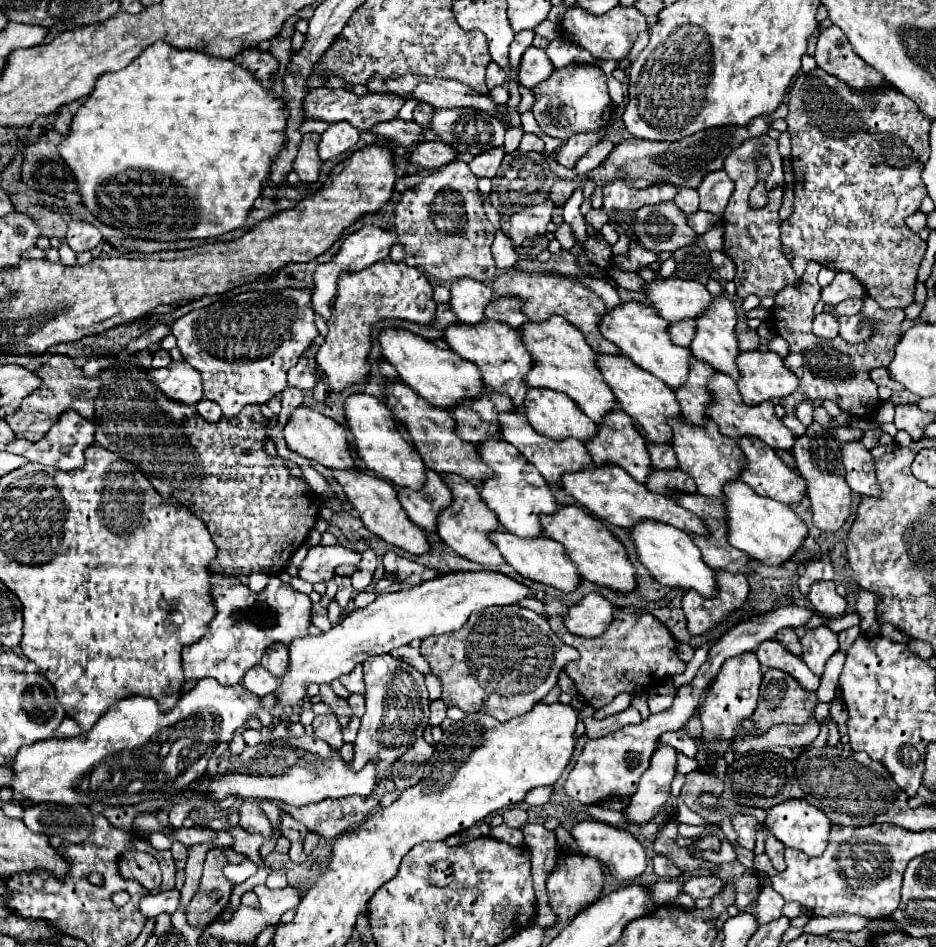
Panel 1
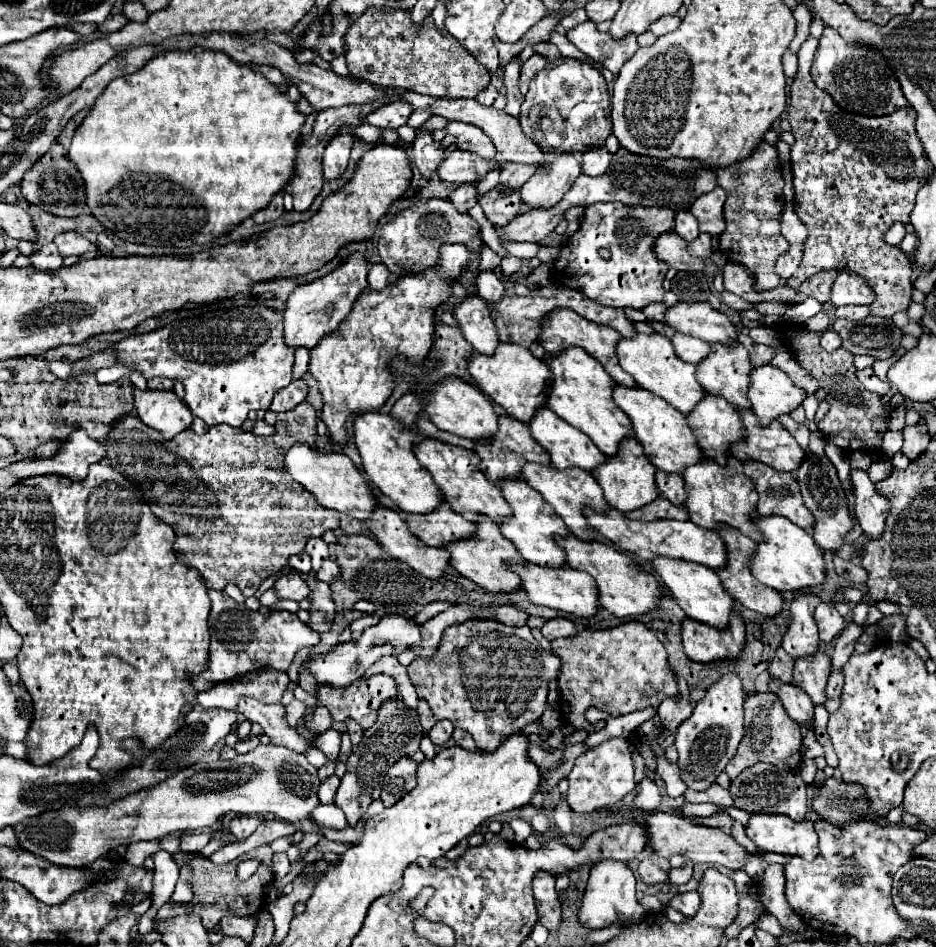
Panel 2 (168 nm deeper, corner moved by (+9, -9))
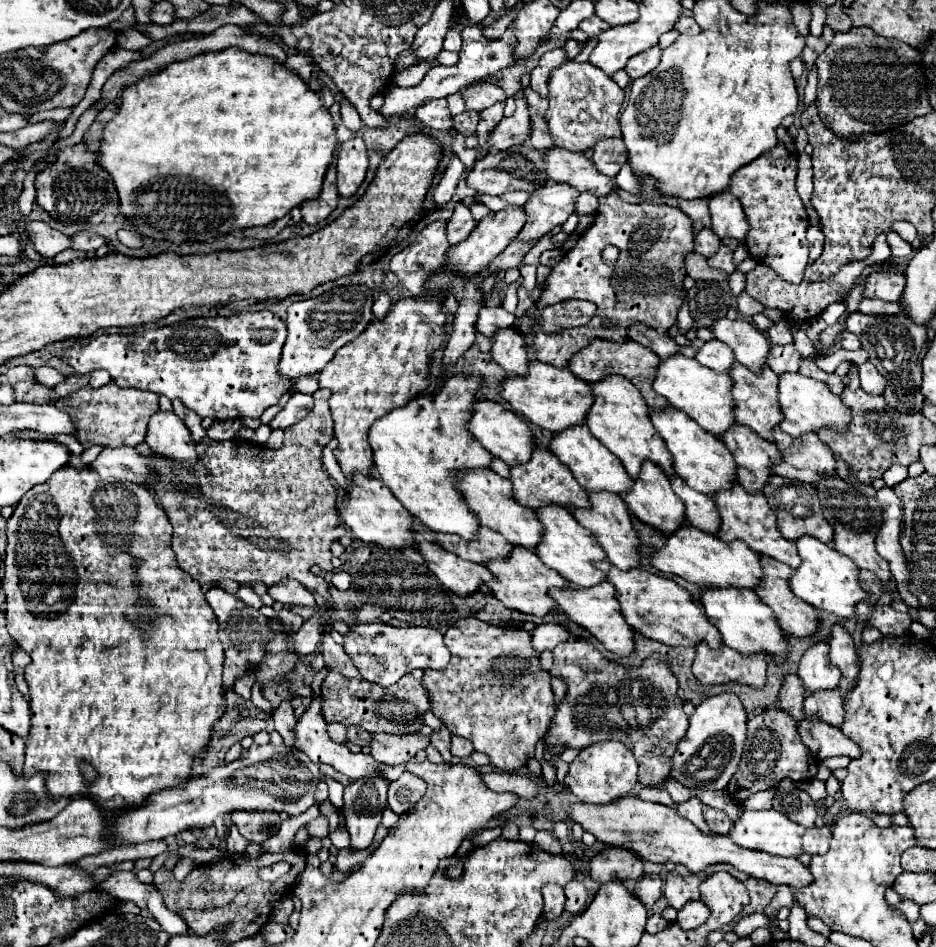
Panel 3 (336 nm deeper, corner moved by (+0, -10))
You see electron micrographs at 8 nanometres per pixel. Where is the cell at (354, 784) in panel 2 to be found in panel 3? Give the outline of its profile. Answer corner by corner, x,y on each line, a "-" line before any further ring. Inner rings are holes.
380,774
346,786
344,816
350,832
350,850
364,850
372,844
386,808
386,790
388,782

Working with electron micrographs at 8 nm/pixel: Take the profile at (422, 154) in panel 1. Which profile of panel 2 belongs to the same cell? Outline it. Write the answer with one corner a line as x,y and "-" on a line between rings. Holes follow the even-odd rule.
455,149
453,153
449,153
447,159
443,159
443,163
439,165
437,177
441,181
453,183
453,185
461,185
461,183
469,183
469,181
481,181
485,179
487,171
495,169
497,163
495,161
485,161
477,155
471,155
467,151

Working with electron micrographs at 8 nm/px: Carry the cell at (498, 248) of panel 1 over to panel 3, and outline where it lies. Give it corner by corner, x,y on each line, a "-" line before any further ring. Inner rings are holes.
502,306
498,308
482,308
480,316
478,316
478,332
484,334
486,338
492,338
496,334
496,330
500,328
508,328
514,322
514,314
506,312

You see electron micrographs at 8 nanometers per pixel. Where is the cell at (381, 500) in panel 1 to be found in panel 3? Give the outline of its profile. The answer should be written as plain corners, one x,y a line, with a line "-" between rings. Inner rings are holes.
414,534
418,538
418,552
426,558
428,568
440,578
440,582
452,590
458,596
472,596
480,592
480,588
492,580
486,566
472,564
468,560
458,558
456,554
444,550
438,544
424,542
420,534

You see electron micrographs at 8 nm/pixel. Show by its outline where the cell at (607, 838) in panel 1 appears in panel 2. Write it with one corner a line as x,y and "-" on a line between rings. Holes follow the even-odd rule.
605,859
603,863
595,863
591,867
591,875
587,881
587,889
579,907
579,921
589,929
603,929
611,923
639,923
645,915
643,905
635,897
635,873
629,869
627,863

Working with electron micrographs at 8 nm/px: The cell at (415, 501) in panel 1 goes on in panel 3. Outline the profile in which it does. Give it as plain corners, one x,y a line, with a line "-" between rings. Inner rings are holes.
486,526
478,530
478,538
474,542
466,542
456,534
438,534
438,544
444,550
476,564
486,564
488,560
508,560
514,548
508,540
504,540
504,536
488,530

